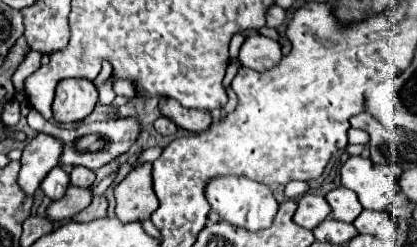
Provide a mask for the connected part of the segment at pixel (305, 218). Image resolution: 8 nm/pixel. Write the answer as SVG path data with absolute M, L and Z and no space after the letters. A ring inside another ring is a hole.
M305 193L299 201L297 201L297 211L293 215L293 221L299 227L305 229L315 229L321 221L325 221L331 215L331 207L325 201L325 197L321 195L313 195L313 193Z

